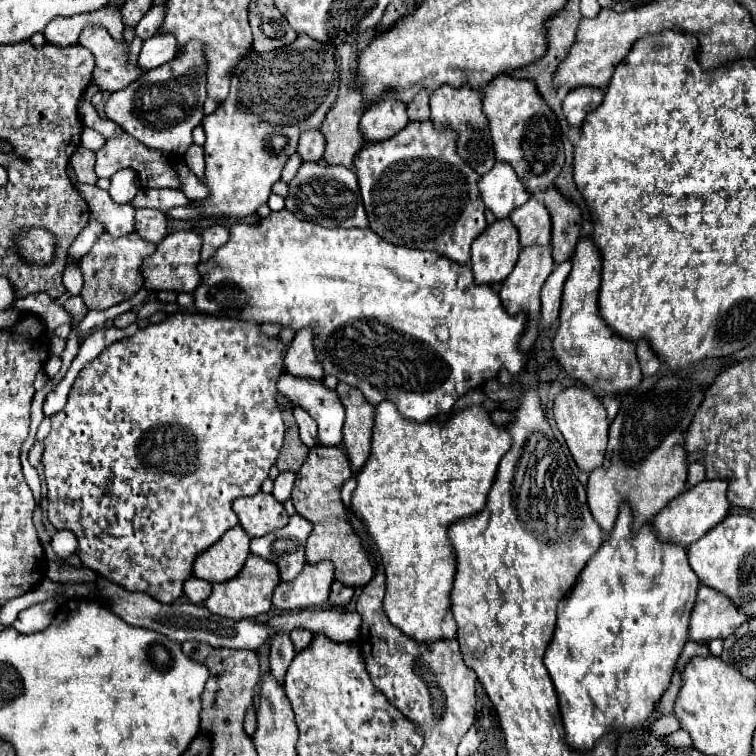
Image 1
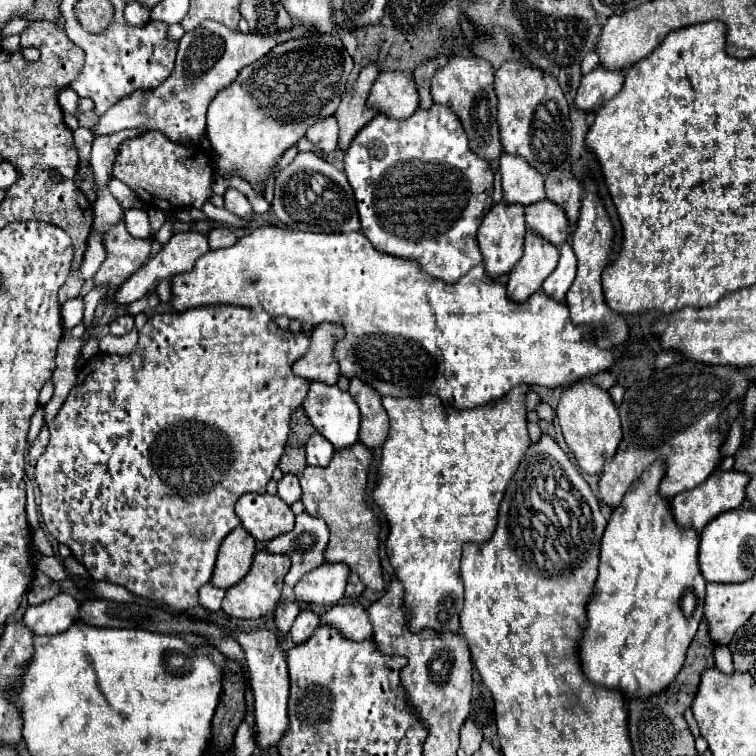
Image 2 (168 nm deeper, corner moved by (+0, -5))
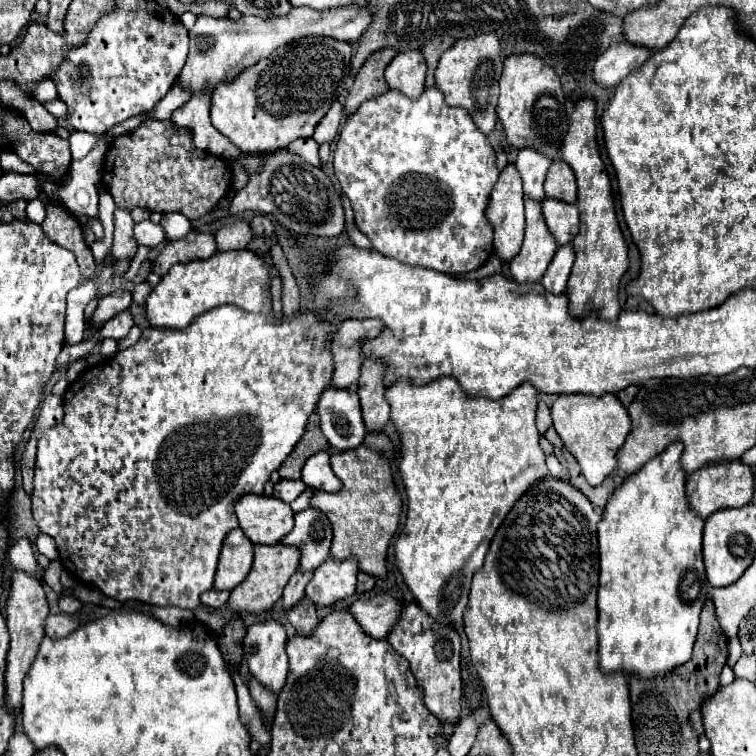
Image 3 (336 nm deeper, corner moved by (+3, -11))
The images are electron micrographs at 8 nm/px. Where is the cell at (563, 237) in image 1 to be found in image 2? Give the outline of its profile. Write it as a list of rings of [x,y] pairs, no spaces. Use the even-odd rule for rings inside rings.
[[[559,167],[545,175],[545,191],[547,191],[547,199],[563,207],[571,225],[575,225],[581,207],[581,195],[583,195],[581,181],[569,169]]]

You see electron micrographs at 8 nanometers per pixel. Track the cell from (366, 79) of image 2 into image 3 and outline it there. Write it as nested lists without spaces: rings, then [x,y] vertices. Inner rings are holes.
[[[386,49],[386,51],[376,51],[374,55],[370,55],[366,59],[366,63],[360,67],[360,71],[354,79],[354,85],[344,101],[346,117],[356,113],[364,101],[384,95],[388,91],[388,85],[384,81],[384,69],[392,61],[394,55],[396,53],[392,49]]]

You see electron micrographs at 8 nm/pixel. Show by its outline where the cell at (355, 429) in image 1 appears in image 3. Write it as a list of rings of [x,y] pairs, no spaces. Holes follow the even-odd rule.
[[[364,361],[358,379],[358,397],[362,407],[362,419],[368,433],[384,429],[388,423],[388,403],[384,399],[384,367],[380,363]]]

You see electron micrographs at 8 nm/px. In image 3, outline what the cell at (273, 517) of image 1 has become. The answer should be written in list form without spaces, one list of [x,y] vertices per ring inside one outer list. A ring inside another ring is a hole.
[[[244,495],[236,501],[236,515],[240,521],[240,529],[254,545],[276,545],[284,535],[288,535],[294,527],[294,513],[290,505],[280,503],[276,497],[266,495]]]

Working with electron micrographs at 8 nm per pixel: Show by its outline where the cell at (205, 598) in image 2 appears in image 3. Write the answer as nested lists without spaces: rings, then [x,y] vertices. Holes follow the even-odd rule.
[[[210,589],[208,593],[200,595],[200,601],[202,601],[202,605],[206,605],[206,607],[220,609],[220,607],[224,607],[224,605],[226,605],[228,595],[230,595],[228,591],[214,591],[214,589]]]

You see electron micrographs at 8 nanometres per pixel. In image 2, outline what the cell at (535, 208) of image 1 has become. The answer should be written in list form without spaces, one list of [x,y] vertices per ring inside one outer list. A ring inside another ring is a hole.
[[[549,199],[527,205],[525,219],[529,229],[533,229],[535,233],[539,233],[543,239],[547,239],[557,247],[569,239],[571,223],[567,221],[567,215],[563,213],[563,209]]]

